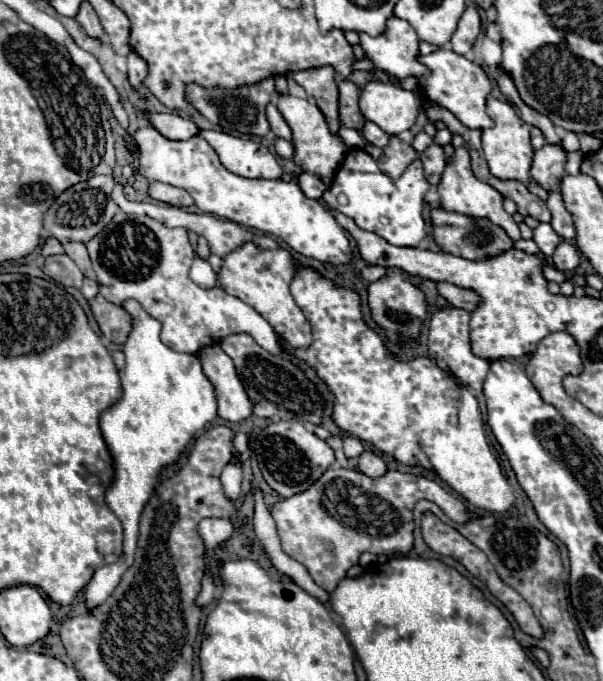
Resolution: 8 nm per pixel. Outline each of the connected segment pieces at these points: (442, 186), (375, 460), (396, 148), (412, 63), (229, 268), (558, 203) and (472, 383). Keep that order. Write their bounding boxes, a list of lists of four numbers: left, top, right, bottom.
[[439,149,521,241],[359,451,387,479],[365,137,417,179],[359,17,431,79],[217,243,311,347],[547,193,575,241],[429,307,489,391]]

